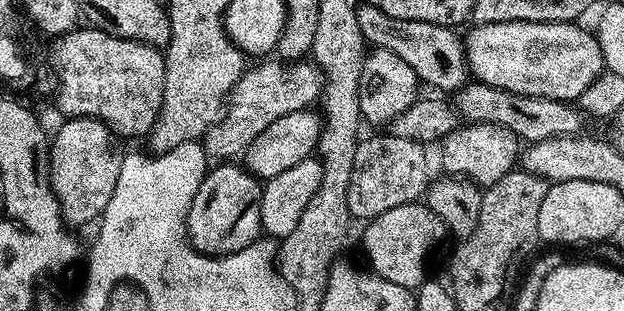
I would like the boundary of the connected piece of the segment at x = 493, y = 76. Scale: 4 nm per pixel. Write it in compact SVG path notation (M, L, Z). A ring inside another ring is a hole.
M502 21L501 23L477 23L471 29L469 35L463 36L464 56L468 59L468 70L479 82L497 87L498 89L506 89L510 93L518 93L519 95L533 95L534 97L546 97L547 99L563 99L565 101L579 100L580 95L585 93L590 85L594 85L598 81L600 75L605 73L604 57L600 42L596 40L595 34L591 30L587 31L584 27L579 27L579 22L571 23L531 23L530 21Z

